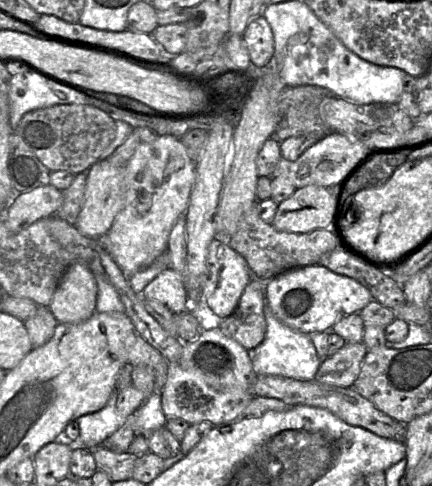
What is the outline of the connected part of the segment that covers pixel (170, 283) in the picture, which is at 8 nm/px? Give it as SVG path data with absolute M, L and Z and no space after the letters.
M169 267L153 279L141 294L143 299L158 301L174 314L188 312L189 297L183 276Z

